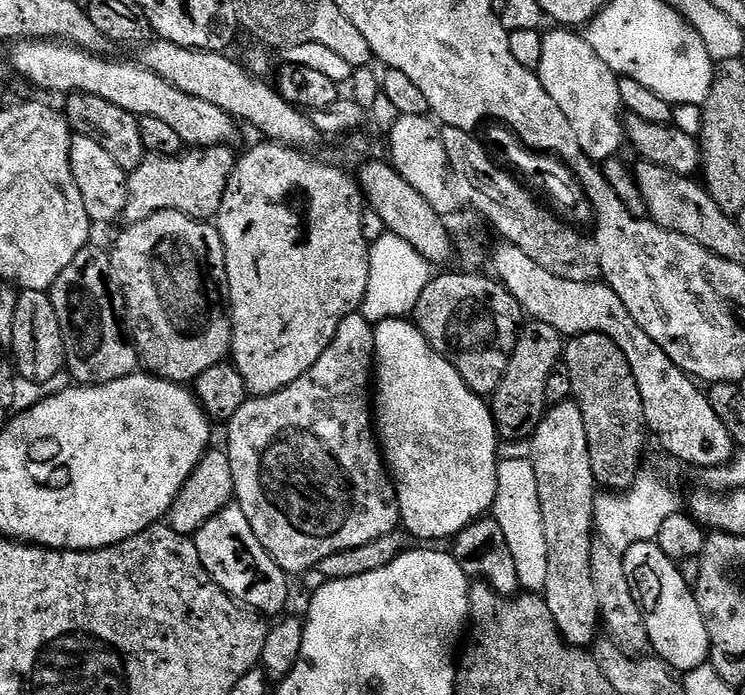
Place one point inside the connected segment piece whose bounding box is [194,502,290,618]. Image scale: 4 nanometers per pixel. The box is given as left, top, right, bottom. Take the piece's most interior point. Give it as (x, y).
(229, 549)

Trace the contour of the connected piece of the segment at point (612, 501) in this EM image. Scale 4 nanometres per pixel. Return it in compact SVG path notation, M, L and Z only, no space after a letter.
M637 476L627 492L601 491L594 502L594 532L603 543L609 544L615 552L624 553L630 546L647 540L655 541L662 522L670 514L681 511L682 500L668 484L663 484L656 476Z

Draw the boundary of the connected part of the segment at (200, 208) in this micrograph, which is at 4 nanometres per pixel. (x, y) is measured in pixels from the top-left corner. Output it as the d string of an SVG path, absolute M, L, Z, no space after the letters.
M219 144L213 148L197 148L185 150L179 156L145 155L142 166L133 170L128 178L128 201L123 219L128 224L137 224L150 214L159 212L181 212L187 216L193 216L195 220L211 221L217 215L222 206L222 198L226 194L226 186L230 182L230 174L236 169L237 153L232 153L231 147Z

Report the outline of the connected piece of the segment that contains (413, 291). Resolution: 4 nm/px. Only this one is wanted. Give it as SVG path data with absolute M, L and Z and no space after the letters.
M387 231L383 242L373 243L368 250L370 258L370 282L366 282L366 298L362 305L362 314L373 326L384 320L408 318L415 313L418 298L426 290L428 281L434 275L433 265L429 264L406 238L400 238Z

